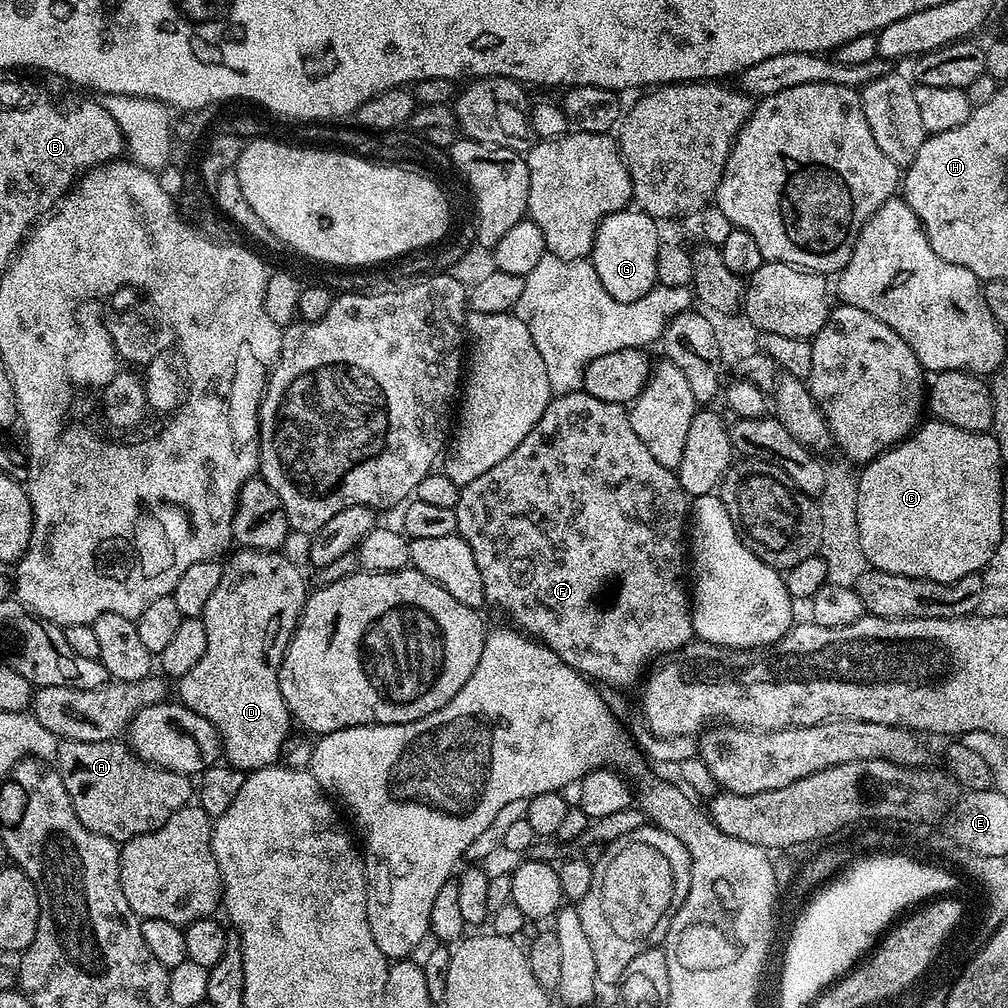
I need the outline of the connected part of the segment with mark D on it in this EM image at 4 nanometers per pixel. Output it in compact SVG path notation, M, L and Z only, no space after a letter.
M236 550L222 567L222 578L202 617L206 626L206 654L190 674L179 677L180 696L185 708L202 714L216 728L222 741L222 756L231 767L255 770L275 765L288 736L290 713L280 689L280 663L304 608L305 573L276 550Z

